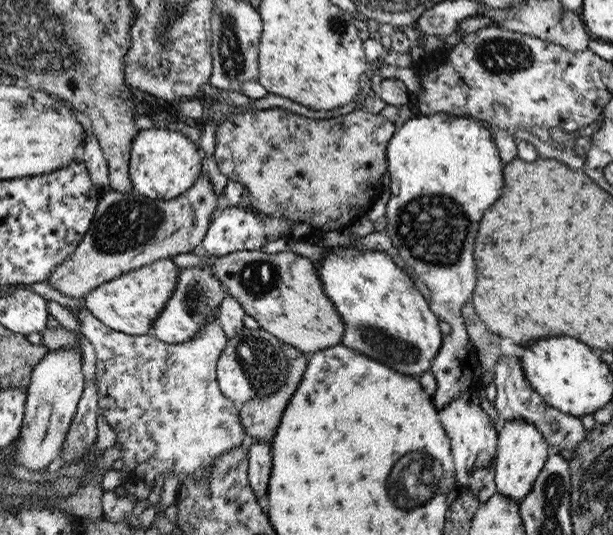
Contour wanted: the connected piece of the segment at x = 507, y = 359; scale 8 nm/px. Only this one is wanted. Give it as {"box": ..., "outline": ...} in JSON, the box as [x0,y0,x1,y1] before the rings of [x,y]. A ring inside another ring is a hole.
{"box":[493,353,587,455],"outline":[[[501,353],[499,361],[493,368],[494,384],[496,384],[495,408],[502,421],[520,421],[524,424],[534,425],[535,429],[544,436],[549,445],[549,455],[560,454],[562,449],[573,451],[580,441],[586,439],[587,431],[583,429],[580,418],[561,412],[559,409],[547,404],[544,399],[529,385],[523,373],[521,359],[516,355]]]}

